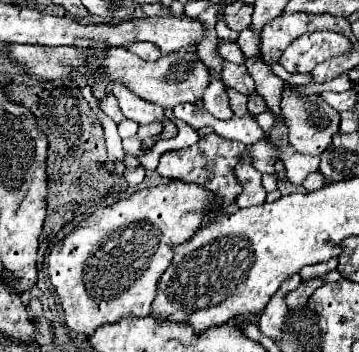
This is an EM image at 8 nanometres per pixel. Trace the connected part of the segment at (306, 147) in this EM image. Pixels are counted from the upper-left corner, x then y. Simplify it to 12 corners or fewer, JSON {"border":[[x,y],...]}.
{"border":[[289,83],[281,113],[289,143],[321,155],[339,131],[339,113],[321,95]]}

